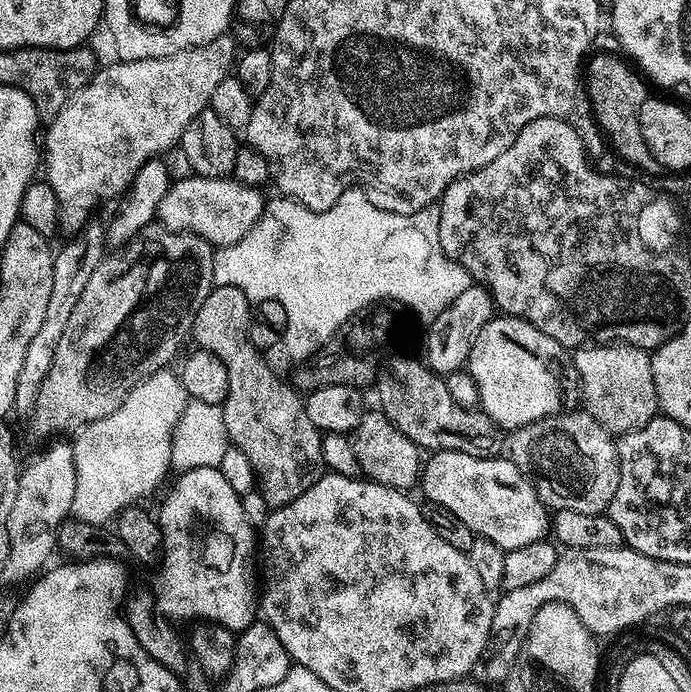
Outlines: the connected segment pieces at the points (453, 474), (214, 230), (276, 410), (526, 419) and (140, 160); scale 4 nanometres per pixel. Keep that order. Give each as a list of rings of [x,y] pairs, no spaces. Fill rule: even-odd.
[[[455,447],[445,452],[433,451],[432,456],[423,461],[419,487],[424,487],[424,496],[432,506],[439,506],[450,510],[454,518],[462,518],[466,526],[475,536],[489,539],[495,546],[504,549],[505,552],[518,550],[518,546],[530,546],[530,542],[538,542],[545,539],[550,532],[550,512],[541,502],[540,495],[536,492],[536,486],[528,477],[518,470],[518,466],[508,458],[493,458],[483,460],[470,454],[462,454]]]
[[[188,174],[171,181],[168,193],[161,200],[158,220],[163,227],[174,232],[192,232],[213,246],[225,248],[238,242],[258,222],[266,203],[266,196],[262,193],[260,188],[240,184],[235,178]]]
[[[215,285],[212,292],[202,302],[198,314],[192,323],[191,339],[196,348],[206,348],[218,358],[222,358],[222,366],[226,366],[226,374],[230,374],[230,390],[226,394],[222,405],[225,414],[226,434],[231,447],[242,450],[246,458],[250,458],[250,466],[256,472],[258,491],[266,498],[269,509],[281,508],[298,494],[302,494],[310,487],[317,475],[316,467],[321,467],[320,438],[322,433],[310,422],[306,415],[304,396],[292,386],[287,379],[280,380],[280,376],[264,361],[265,353],[250,342],[250,322],[254,311],[253,301],[246,298],[242,290],[234,286]]]
[[[493,315],[492,321],[472,343],[466,371],[474,378],[474,382],[478,382],[479,407],[504,430],[515,430],[535,420],[556,415],[565,407],[564,399],[578,388],[576,367],[572,365],[569,349],[550,338],[550,334],[542,334],[538,326],[523,320],[521,316]]]
[[[225,34],[214,38],[214,42],[187,48],[166,58],[126,60],[115,62],[109,68],[101,67],[65,102],[62,110],[47,121],[48,133],[42,136],[42,172],[54,194],[58,194],[61,229],[79,233],[89,219],[88,211],[103,196],[119,197],[148,160],[163,157],[179,145],[186,126],[211,105],[218,82],[233,71],[238,47],[230,37]]]

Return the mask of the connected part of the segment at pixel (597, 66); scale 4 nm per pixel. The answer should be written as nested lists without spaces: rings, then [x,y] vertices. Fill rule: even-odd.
[[[600,52],[594,56],[586,64],[586,93],[592,104],[591,115],[596,116],[601,130],[608,135],[613,150],[630,167],[637,168],[648,176],[661,175],[660,162],[654,158],[654,154],[650,154],[650,146],[646,146],[646,138],[642,138],[642,126],[638,122],[642,102],[650,98],[645,77],[627,59],[619,60],[608,52]]]

